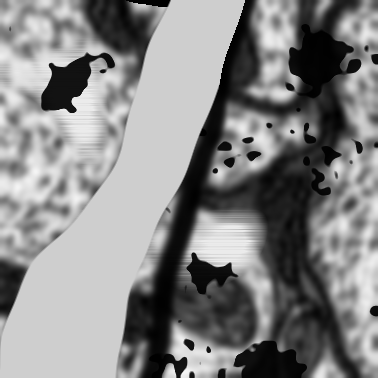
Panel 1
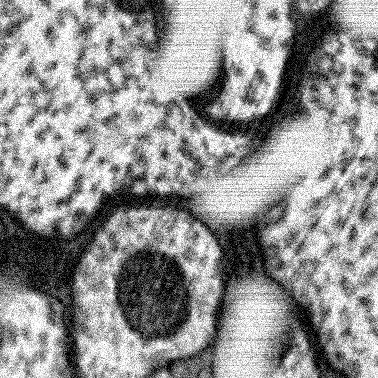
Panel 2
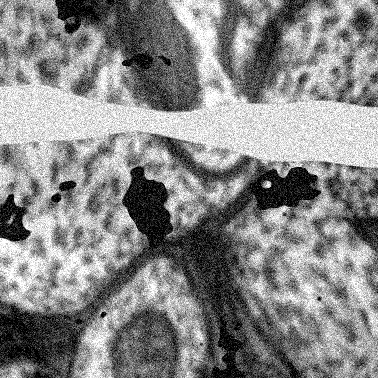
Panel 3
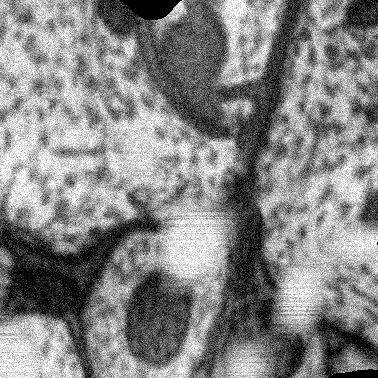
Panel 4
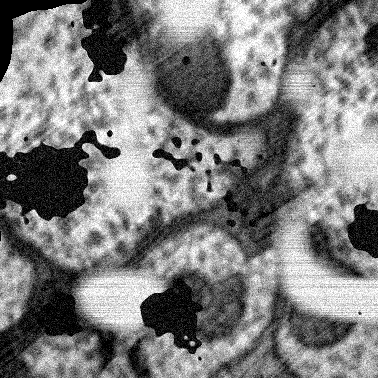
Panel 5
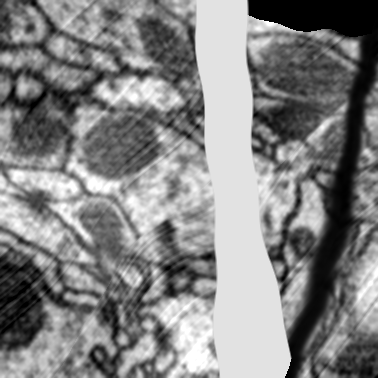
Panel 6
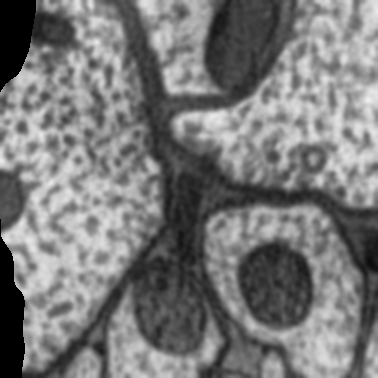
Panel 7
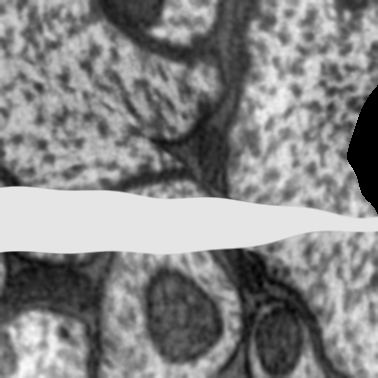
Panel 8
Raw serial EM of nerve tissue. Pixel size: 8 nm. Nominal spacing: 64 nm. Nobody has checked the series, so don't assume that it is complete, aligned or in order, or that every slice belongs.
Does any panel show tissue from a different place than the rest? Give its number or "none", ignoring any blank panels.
6

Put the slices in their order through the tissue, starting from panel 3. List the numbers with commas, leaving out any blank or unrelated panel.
3, 1, 8, 5, 2, 4, 7

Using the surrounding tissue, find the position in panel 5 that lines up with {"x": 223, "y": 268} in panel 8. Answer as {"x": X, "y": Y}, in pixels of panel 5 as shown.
{"x": 241, "y": 254}

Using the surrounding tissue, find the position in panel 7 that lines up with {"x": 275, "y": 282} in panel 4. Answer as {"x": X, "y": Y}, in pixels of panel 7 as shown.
{"x": 151, "y": 241}

